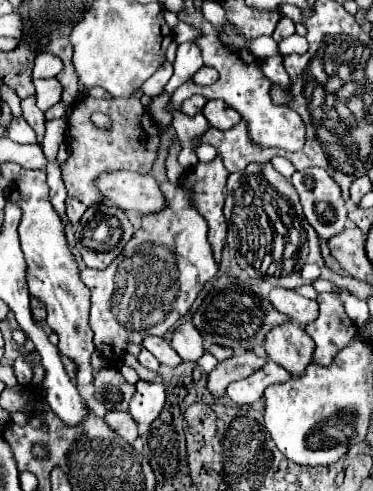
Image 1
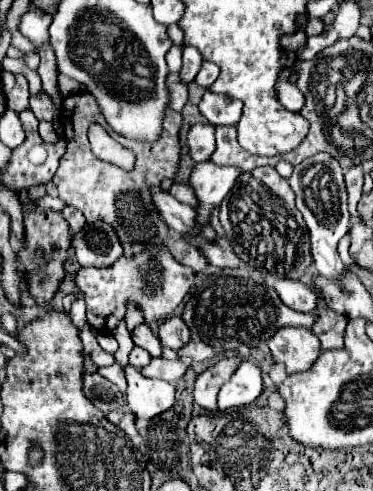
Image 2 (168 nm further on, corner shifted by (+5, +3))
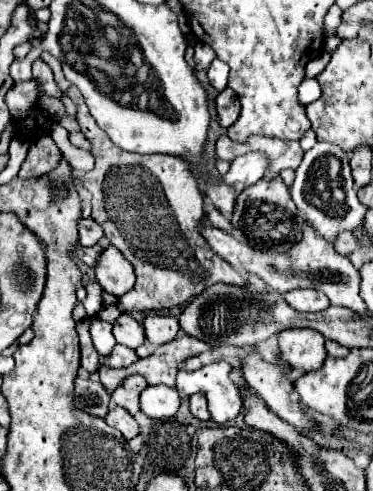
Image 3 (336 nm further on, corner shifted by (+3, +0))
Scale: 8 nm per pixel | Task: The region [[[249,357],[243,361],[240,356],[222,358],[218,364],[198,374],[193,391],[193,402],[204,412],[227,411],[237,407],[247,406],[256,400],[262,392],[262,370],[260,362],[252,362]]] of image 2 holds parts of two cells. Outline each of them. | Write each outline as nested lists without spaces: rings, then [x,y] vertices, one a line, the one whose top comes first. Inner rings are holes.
[[[240,356],[222,358],[218,364],[198,374],[193,391],[193,402],[199,405],[204,412],[218,411],[217,396],[223,384],[230,380],[230,377],[239,365],[243,362]]]
[[[249,357],[247,361],[241,362],[238,369],[230,380],[227,380],[219,389],[217,396],[218,411],[237,409],[247,406],[256,400],[262,392],[262,370],[260,362],[252,362]]]

